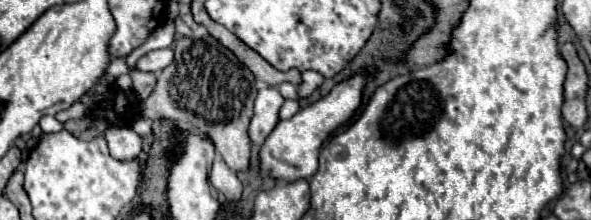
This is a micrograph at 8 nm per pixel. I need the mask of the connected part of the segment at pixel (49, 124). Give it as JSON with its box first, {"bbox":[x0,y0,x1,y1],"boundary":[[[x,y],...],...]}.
{"bbox":[39,117,63,133],"boundary":[[[43,117],[43,119],[39,121],[39,127],[41,127],[41,131],[45,131],[45,133],[55,133],[55,131],[61,131],[61,129],[63,129],[63,123],[57,121],[55,117]]]}

